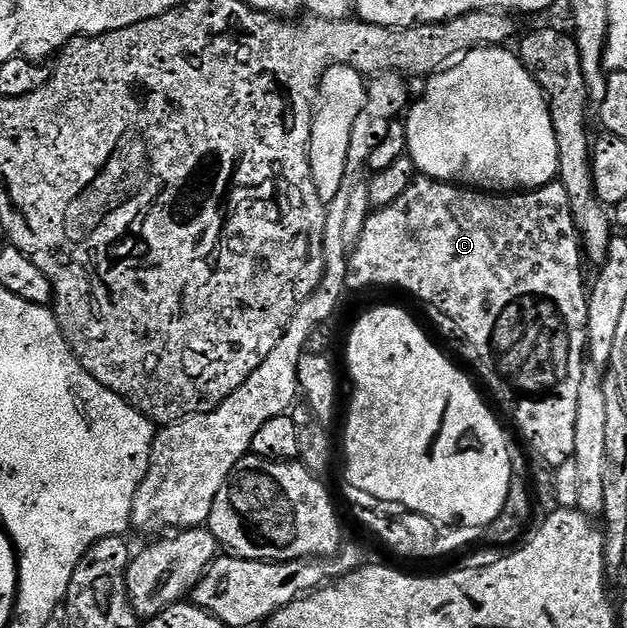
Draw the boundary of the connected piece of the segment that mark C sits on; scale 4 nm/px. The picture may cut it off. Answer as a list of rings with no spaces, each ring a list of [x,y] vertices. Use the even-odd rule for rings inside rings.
[[[417,177],[393,201],[393,205],[385,205],[372,210],[365,221],[364,232],[360,240],[350,252],[347,260],[347,285],[354,287],[400,287],[419,299],[424,299],[431,307],[436,307],[443,315],[448,315],[459,326],[467,343],[479,354],[483,362],[483,379],[487,387],[500,399],[507,403],[511,410],[511,419],[519,426],[523,439],[548,463],[551,469],[561,466],[565,461],[575,458],[577,438],[577,393],[581,390],[581,373],[587,355],[587,297],[588,288],[583,287],[583,263],[581,254],[581,236],[575,225],[571,212],[571,198],[565,193],[562,183],[552,181],[544,187],[524,190],[522,193],[488,193],[472,189],[466,185],[445,183],[442,179]]]

